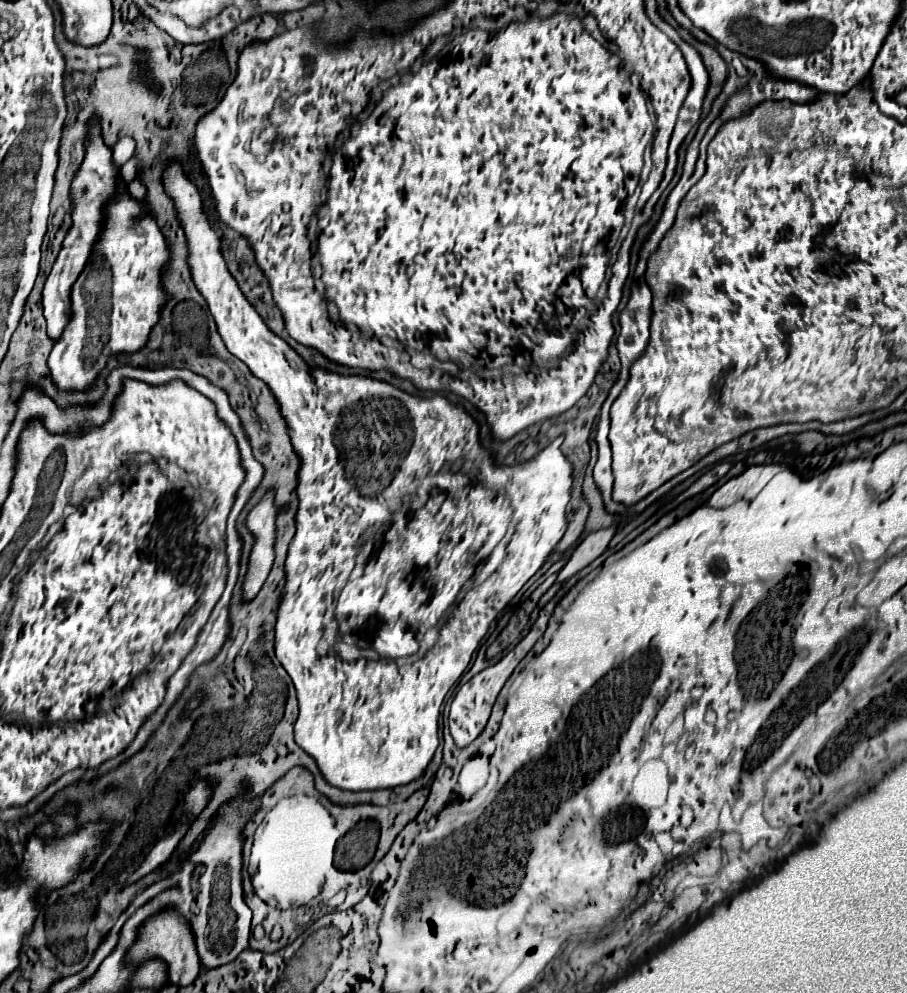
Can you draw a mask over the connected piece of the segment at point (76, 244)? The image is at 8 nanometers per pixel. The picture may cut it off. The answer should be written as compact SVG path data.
M92 116L88 120L88 132L86 132L86 140L84 140L84 160L76 172L76 176L72 178L72 188L70 188L70 200L72 200L72 226L68 228L60 254L52 266L52 272L44 284L44 316L48 322L48 336L58 340L68 318L70 318L70 288L76 282L76 276L82 272L92 244L98 238L98 230L100 230L100 206L104 204L104 200L108 200L114 192L114 176L118 166L112 162L112 148L108 148L104 144L104 140L100 138L100 118Z

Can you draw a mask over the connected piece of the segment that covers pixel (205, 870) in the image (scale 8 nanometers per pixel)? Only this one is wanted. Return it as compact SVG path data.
M244 784L236 796L232 796L228 802L224 802L218 808L218 812L210 820L208 828L204 830L198 848L192 854L188 854L186 858L182 858L180 870L178 870L180 872L178 886L172 886L158 894L160 908L174 904L190 920L194 934L196 934L198 956L200 956L200 962L204 968L216 968L216 966L228 964L248 946L252 910L246 906L244 892L242 892L242 846L244 846L244 828L258 810L260 810L260 796L254 798L252 786Z

